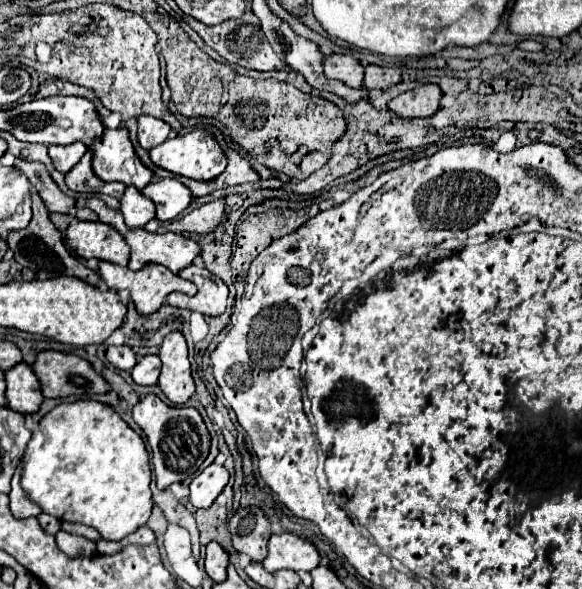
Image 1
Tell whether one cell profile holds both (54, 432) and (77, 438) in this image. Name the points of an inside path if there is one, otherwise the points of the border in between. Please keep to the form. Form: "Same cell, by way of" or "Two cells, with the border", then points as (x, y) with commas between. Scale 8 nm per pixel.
Same cell, by way of (65, 433)

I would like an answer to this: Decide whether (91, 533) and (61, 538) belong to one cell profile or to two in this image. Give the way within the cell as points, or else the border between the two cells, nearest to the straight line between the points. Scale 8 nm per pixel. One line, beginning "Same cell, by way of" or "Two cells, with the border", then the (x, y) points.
Two cells, with the border (61, 530), (64, 530), (69, 534), (73, 534), (75, 536), (90, 539), (97, 543)

